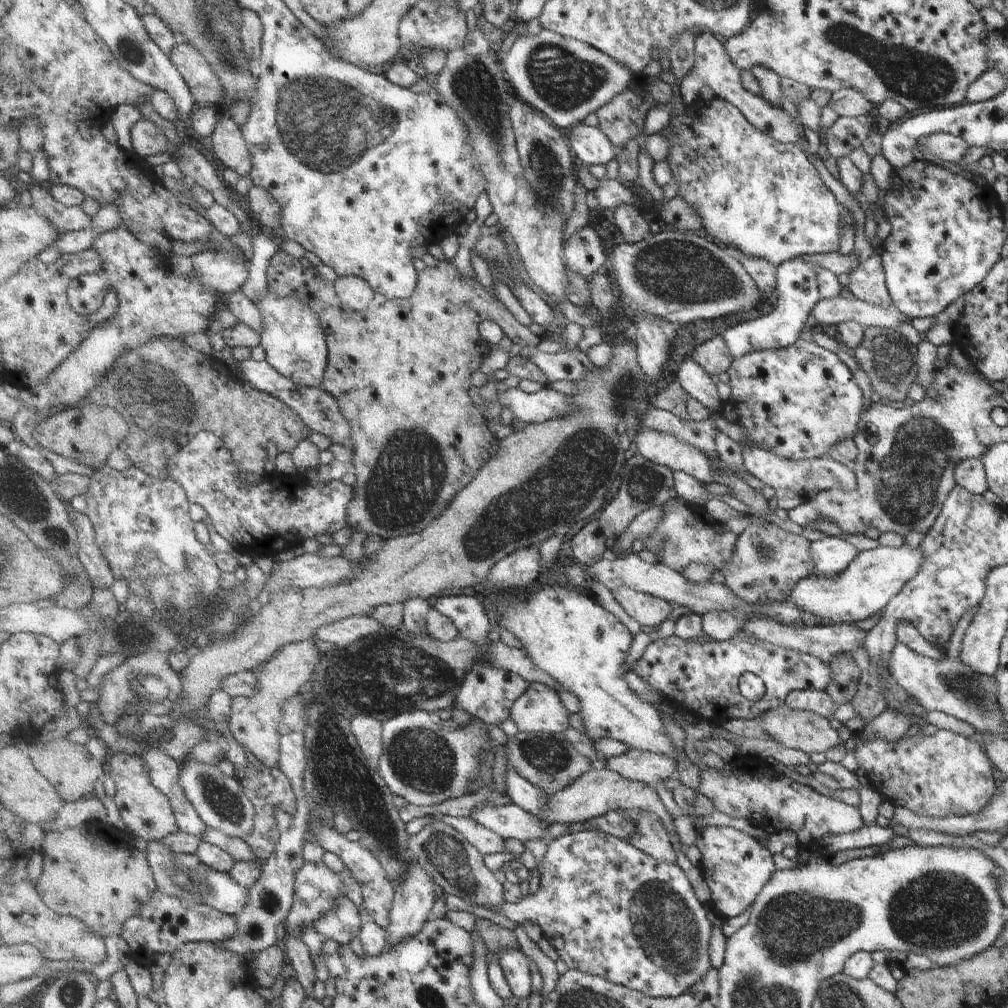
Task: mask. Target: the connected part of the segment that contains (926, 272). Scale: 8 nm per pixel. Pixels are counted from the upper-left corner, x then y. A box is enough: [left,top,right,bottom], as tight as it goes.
[849,154,1007,321]

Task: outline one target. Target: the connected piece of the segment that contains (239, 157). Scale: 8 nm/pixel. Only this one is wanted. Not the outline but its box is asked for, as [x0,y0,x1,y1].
[208,108,251,176]

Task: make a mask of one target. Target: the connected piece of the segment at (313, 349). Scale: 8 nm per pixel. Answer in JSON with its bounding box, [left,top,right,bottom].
[254,287,329,388]

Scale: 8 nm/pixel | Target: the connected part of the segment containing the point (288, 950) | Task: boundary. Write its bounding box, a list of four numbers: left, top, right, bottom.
[282,936,318,1000]

